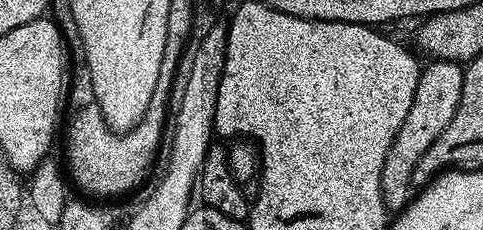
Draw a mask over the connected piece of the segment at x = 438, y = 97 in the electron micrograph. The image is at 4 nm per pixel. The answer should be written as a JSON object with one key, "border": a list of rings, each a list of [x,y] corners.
{"border":[[[434,58],[433,63],[425,63],[421,68],[419,85],[415,89],[415,101],[411,101],[411,109],[387,153],[387,161],[383,165],[381,188],[383,201],[390,212],[400,213],[413,202],[415,188],[413,174],[415,165],[419,165],[419,157],[431,149],[431,145],[451,125],[451,117],[455,117],[455,109],[459,109],[459,97],[463,93],[463,77],[465,67],[452,59]]]}

